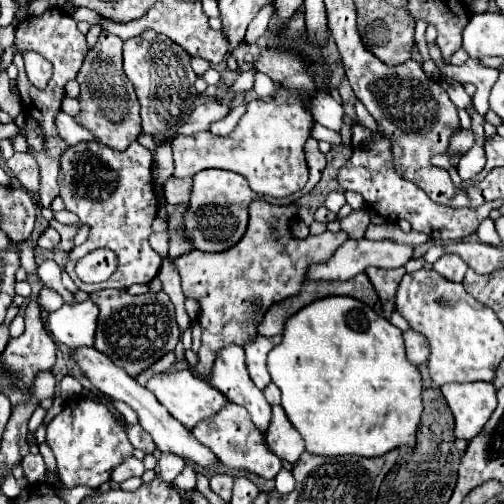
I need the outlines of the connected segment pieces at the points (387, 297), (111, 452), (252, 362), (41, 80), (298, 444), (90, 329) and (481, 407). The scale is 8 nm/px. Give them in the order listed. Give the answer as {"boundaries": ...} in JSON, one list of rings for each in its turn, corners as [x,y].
{"boundaries":[[[[367,268],[365,274],[369,276],[375,292],[379,294],[379,300],[383,304],[383,316],[389,318],[391,312],[395,310],[395,290],[405,274],[405,268],[395,268],[395,270],[383,270],[383,268]]],[[[85,396],[69,398],[65,402],[65,408],[49,422],[47,444],[55,452],[57,474],[65,488],[99,488],[103,482],[109,480],[111,470],[134,450],[125,434],[125,428],[117,424],[107,406],[97,404]]],[[[255,336],[249,344],[245,344],[245,362],[247,362],[247,370],[249,370],[249,376],[251,380],[255,382],[257,388],[265,388],[269,382],[271,382],[271,376],[265,368],[265,360],[267,360],[267,354],[273,350],[273,346],[277,346],[281,340],[281,336],[275,336],[275,338],[267,338],[267,336]]],[[[27,52],[25,54],[25,70],[27,70],[27,76],[29,80],[37,86],[37,88],[45,88],[45,84],[49,82],[51,78],[51,72],[53,72],[53,66],[39,54],[35,52]]],[[[279,404],[273,406],[273,420],[271,420],[269,430],[265,434],[265,440],[267,440],[269,448],[281,460],[287,460],[289,464],[295,464],[305,450],[301,434],[289,424],[289,420]]],[[[91,300],[63,304],[45,316],[45,328],[55,342],[69,348],[93,346],[99,308]]],[[[489,382],[445,384],[441,392],[455,416],[455,436],[471,440],[489,420],[497,406],[495,386]]]]}

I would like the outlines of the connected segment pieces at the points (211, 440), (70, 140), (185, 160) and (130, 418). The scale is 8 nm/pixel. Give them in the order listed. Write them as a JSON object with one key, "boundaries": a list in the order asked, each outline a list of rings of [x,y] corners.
{"boundaries":[[[[229,404],[227,408],[223,408],[213,418],[207,418],[207,420],[199,422],[193,428],[193,436],[203,446],[207,446],[221,462],[225,462],[231,468],[247,470],[247,472],[251,470],[251,472],[255,472],[263,478],[275,478],[275,474],[281,470],[281,460],[263,446],[263,434],[249,420],[249,412],[241,406],[237,406],[237,404]]],[[[63,110],[55,116],[55,128],[59,138],[63,138],[67,144],[75,144],[75,142],[83,142],[83,140],[95,140],[93,134],[85,128],[81,128],[69,114],[65,114]]],[[[261,50],[259,60],[255,62],[255,70],[265,72],[271,76],[275,82],[283,86],[279,94],[275,94],[273,102],[263,102],[263,100],[253,100],[247,104],[247,112],[241,116],[239,124],[229,136],[215,136],[211,132],[197,132],[191,136],[177,136],[173,138],[173,158],[175,158],[175,178],[191,178],[197,172],[205,168],[221,168],[221,170],[231,170],[249,180],[249,186],[253,192],[259,196],[273,196],[273,198],[285,198],[297,190],[301,190],[307,184],[309,178],[309,168],[305,164],[303,156],[303,146],[305,140],[311,136],[311,126],[313,118],[311,112],[303,106],[303,98],[297,94],[311,94],[315,92],[313,78],[307,74],[307,64],[295,54],[289,52],[279,52],[279,50]]],[[[110,400],[114,408],[123,415],[126,422],[130,425],[138,424],[138,417],[137,414],[129,407],[127,404],[116,401],[116,403],[113,400]]]]}

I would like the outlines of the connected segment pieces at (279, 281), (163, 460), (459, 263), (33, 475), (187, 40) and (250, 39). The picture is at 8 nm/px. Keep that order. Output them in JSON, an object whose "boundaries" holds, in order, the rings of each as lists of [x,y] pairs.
{"boundaries":[[[[255,200],[249,206],[249,226],[245,236],[227,252],[197,252],[191,250],[187,254],[181,254],[179,258],[171,260],[171,264],[177,268],[179,276],[181,276],[181,286],[183,286],[183,294],[187,298],[195,298],[201,304],[201,314],[199,314],[199,324],[203,328],[203,344],[199,348],[199,366],[197,366],[197,376],[205,378],[215,354],[227,346],[227,344],[245,344],[249,342],[255,334],[257,334],[257,324],[263,318],[265,310],[273,304],[279,302],[287,296],[293,296],[301,290],[301,284],[305,280],[307,268],[313,262],[325,262],[349,236],[347,232],[340,230],[332,233],[325,231],[318,235],[318,238],[311,238],[311,242],[305,240],[297,240],[291,236],[289,232],[289,222],[295,218],[297,214],[297,206],[289,204],[289,206],[273,206],[267,204],[265,200]]],[[[159,454],[159,476],[165,482],[173,482],[177,478],[177,474],[183,470],[185,462],[181,460],[181,456],[173,456],[173,454]]],[[[445,254],[441,256],[433,268],[447,280],[453,280],[453,282],[463,282],[463,276],[467,272],[467,264],[465,260],[461,260],[461,256],[457,254]]],[[[29,453],[21,461],[21,466],[24,471],[24,477],[27,478],[30,484],[44,482],[46,477],[46,465],[40,453],[37,455]]],[[[177,2],[169,10],[169,38],[181,44],[191,56],[219,64],[225,54],[225,34],[209,26],[201,2]]],[[[267,4],[265,8],[261,8],[261,12],[255,16],[255,20],[249,24],[247,28],[247,34],[245,34],[245,44],[255,44],[267,30],[267,24],[269,24],[269,18],[273,16],[273,6]]]]}

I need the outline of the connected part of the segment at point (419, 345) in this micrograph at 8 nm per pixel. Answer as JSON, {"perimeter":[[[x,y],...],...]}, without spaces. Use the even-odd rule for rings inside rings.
{"perimeter":[[[413,330],[403,332],[403,340],[405,340],[405,348],[407,348],[407,358],[411,360],[411,364],[415,364],[415,366],[423,364],[429,356],[427,340],[421,334],[413,332]]]}

